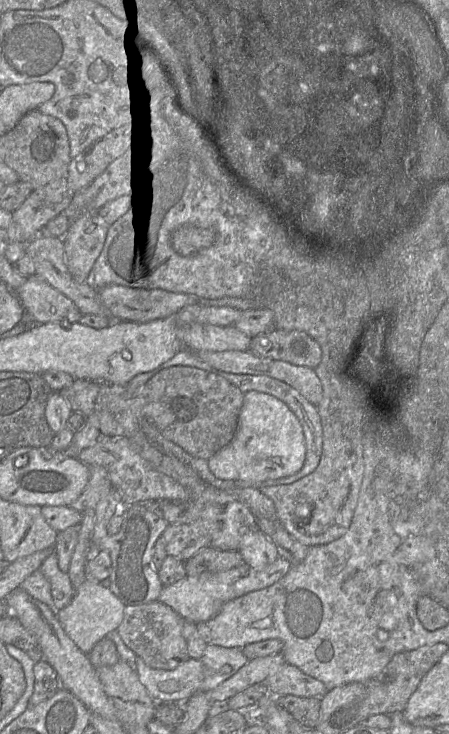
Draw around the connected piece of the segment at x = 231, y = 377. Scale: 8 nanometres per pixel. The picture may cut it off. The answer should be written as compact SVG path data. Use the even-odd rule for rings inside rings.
M218 370L212 371L212 373L224 378L233 386L239 388L243 393L249 391L256 391L256 392L271 395L277 398L278 400L282 401L288 407L288 409L294 414L294 416L296 417L302 428L304 444L305 444L305 459L300 470L295 474L292 474L285 478L266 481L262 483L259 489L262 486L291 484L297 481L298 479L306 476L307 474L311 473L316 468L318 464L317 445L319 445L319 447L321 445L321 425L320 425L320 419L319 419L318 409L316 405L311 404L300 393L298 393L296 390L286 385L285 383L265 375L233 374L233 373L218 371Z

